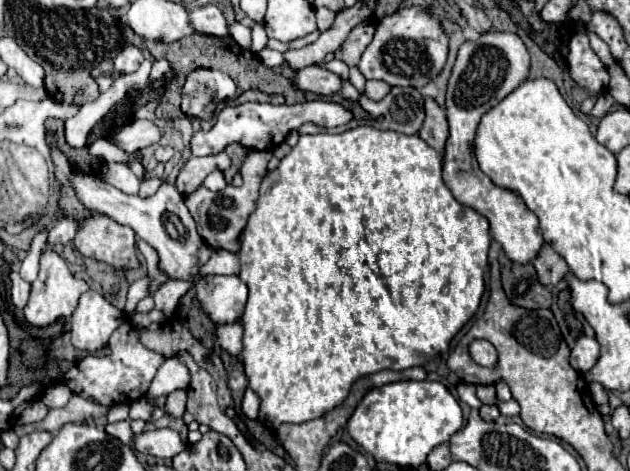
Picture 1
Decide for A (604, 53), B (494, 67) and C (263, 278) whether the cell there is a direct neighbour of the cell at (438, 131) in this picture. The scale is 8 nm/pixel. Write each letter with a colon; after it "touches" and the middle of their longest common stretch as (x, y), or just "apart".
A: apart
B: touches (448, 129)
C: touches (429, 144)

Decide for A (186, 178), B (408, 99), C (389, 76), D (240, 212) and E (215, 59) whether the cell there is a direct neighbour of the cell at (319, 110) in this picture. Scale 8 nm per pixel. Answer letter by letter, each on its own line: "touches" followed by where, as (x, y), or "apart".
A: touches (208, 155)
B: touches (341, 124)
C: apart
D: touches (260, 150)
E: touches (296, 103)

